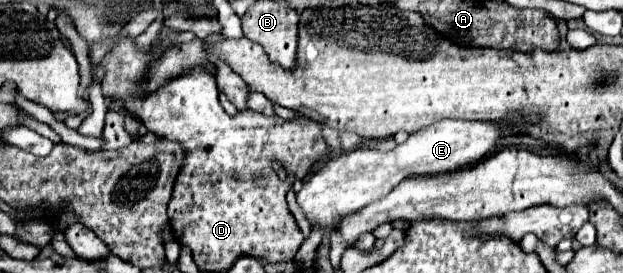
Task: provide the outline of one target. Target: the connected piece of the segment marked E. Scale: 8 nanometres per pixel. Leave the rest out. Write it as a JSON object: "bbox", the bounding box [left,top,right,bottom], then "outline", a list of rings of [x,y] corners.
{"bbox":[296,119,506,253],"outline":[[[442,119],[414,135],[410,135],[402,145],[396,145],[392,151],[378,149],[354,149],[350,153],[342,153],[336,159],[324,163],[314,175],[304,181],[304,187],[296,195],[300,207],[304,209],[308,221],[318,223],[328,233],[324,235],[322,249],[328,253],[330,243],[328,237],[332,233],[332,223],[340,215],[350,215],[360,211],[362,207],[382,199],[390,189],[394,189],[402,179],[412,175],[436,175],[462,169],[466,165],[478,163],[496,141],[506,137],[506,127],[502,123],[482,123],[482,121],[452,121]]]}

